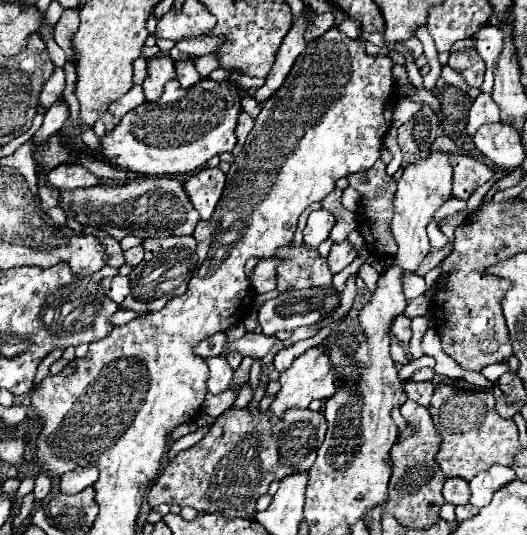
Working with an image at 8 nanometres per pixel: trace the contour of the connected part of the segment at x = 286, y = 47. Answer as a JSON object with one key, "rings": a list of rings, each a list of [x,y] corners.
{"rings":[[[300,16],[300,18],[292,24],[288,36],[284,38],[284,44],[280,46],[280,52],[276,54],[276,62],[274,62],[268,78],[266,78],[266,84],[264,84],[262,88],[258,88],[258,92],[256,92],[256,96],[254,96],[258,104],[264,104],[264,102],[284,84],[284,80],[286,80],[292,64],[294,64],[296,58],[304,52],[306,42],[304,42],[304,36],[302,36],[302,34],[304,34],[306,26],[308,26],[308,24],[306,24],[304,16]]]}

